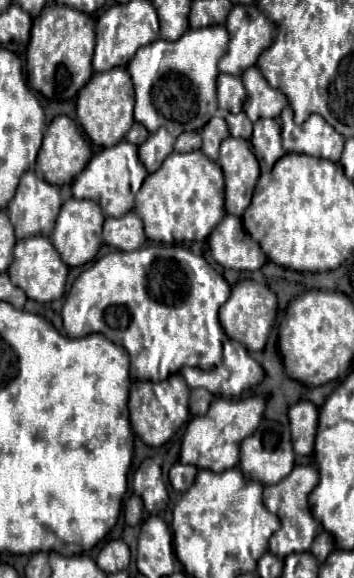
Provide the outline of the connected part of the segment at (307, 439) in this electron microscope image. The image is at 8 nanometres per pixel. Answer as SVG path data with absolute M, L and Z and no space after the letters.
M307 400L297 402L289 410L289 424L291 424L291 440L293 450L299 456L311 456L315 444L315 430L317 430L319 408Z

